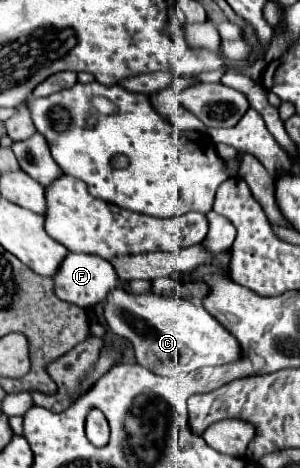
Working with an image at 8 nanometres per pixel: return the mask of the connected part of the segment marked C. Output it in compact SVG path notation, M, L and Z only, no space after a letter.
M119 286L105 300L105 318L109 328L115 334L127 338L133 344L137 362L159 376L177 376L181 370L181 362L183 362L183 372L193 372L203 366L231 364L241 358L241 346L237 344L237 338L225 326L221 326L203 306L199 308L193 302L179 296L157 296L153 292L135 296L135 294L123 292L123 288Z

